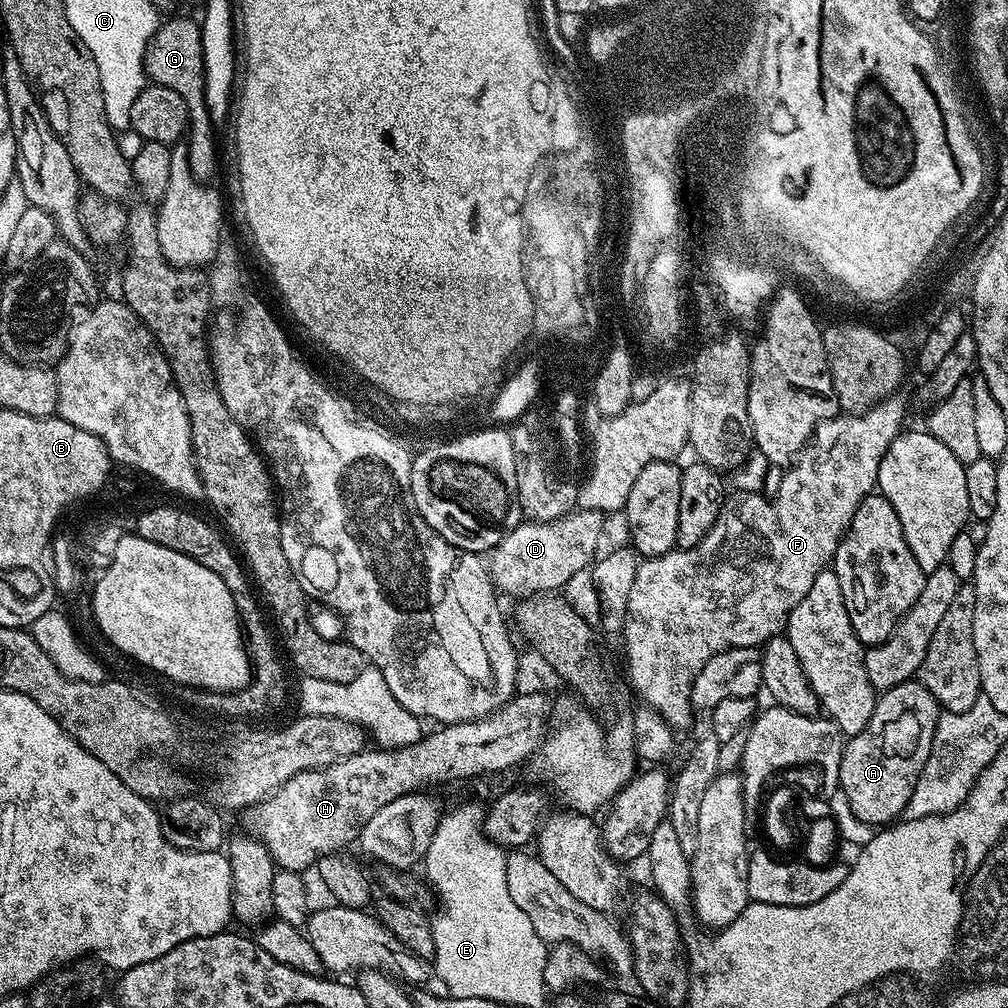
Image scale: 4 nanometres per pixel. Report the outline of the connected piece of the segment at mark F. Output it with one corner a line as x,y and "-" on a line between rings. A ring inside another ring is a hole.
900,394
887,396
885,400
880,400
872,408
867,408
859,414
838,414
832,420
822,422
816,427
816,433
812,435
811,441
802,449
800,455
796,457
794,463
787,469
788,472
780,480
780,512
759,492
739,492
729,495
725,499
722,510
706,538
693,548
676,548
671,552
661,556
649,556
641,559
637,566
637,573
634,574
634,584
630,589
629,605
626,606
626,618
623,631
622,647
624,646
624,664
628,667
628,680
632,683
632,688
641,696
640,700
645,705
654,709
661,718
673,729
684,728
692,720
694,709
692,706
692,683
694,678
710,662
714,654
724,652
728,648
756,648
762,646
771,636
779,636
785,631
788,623
788,616
810,594
810,586
814,586
814,578
818,578
820,571
835,557
836,547
840,545
840,540
844,536
844,531
850,526
854,518
854,510
867,496
873,495
877,487
876,479
878,470
882,466
882,458
896,437
900,435
904,424
904,400

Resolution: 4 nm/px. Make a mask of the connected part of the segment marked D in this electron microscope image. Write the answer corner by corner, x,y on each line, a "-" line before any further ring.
576,508
562,518
552,519
550,522
521,521
520,525
488,554
486,563
493,587
501,595
516,596
515,599
518,600
563,589
576,572
587,569
593,563
604,519
605,515
600,511

